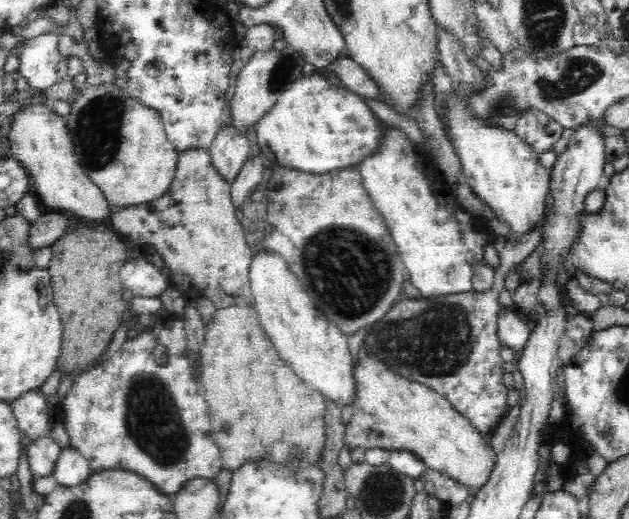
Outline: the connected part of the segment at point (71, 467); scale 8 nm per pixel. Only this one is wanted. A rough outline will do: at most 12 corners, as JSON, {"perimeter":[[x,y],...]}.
{"perimeter":[[76,449],[60,452],[52,475],[60,486],[74,488],[91,474]]}

